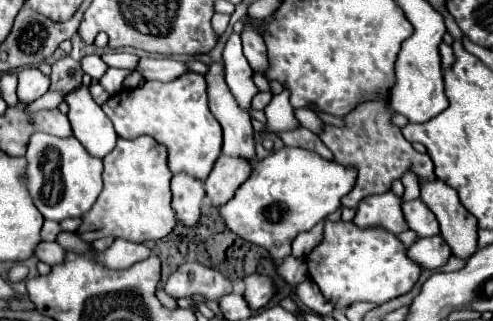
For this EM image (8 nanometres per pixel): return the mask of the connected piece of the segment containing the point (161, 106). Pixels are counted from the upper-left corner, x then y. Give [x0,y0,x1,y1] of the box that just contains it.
[102,73,222,181]

